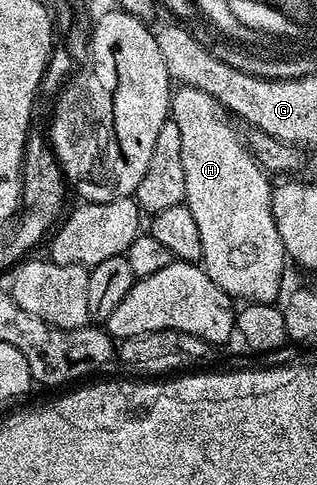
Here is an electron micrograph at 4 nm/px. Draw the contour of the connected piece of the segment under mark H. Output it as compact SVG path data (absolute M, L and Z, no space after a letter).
M175 87L170 97L170 116L180 126L185 206L192 210L192 218L196 218L200 229L201 267L232 298L256 304L275 303L288 257L272 216L271 177L250 151L247 141L243 137L241 140L237 130L226 121L227 113L216 98L196 88Z

